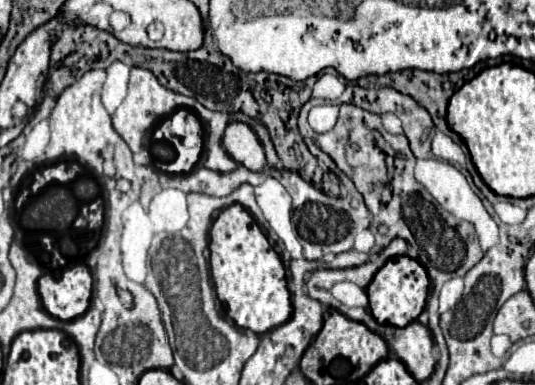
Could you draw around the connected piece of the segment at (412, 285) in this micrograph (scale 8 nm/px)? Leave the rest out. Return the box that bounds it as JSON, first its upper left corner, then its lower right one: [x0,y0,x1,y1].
[367,255,429,327]

